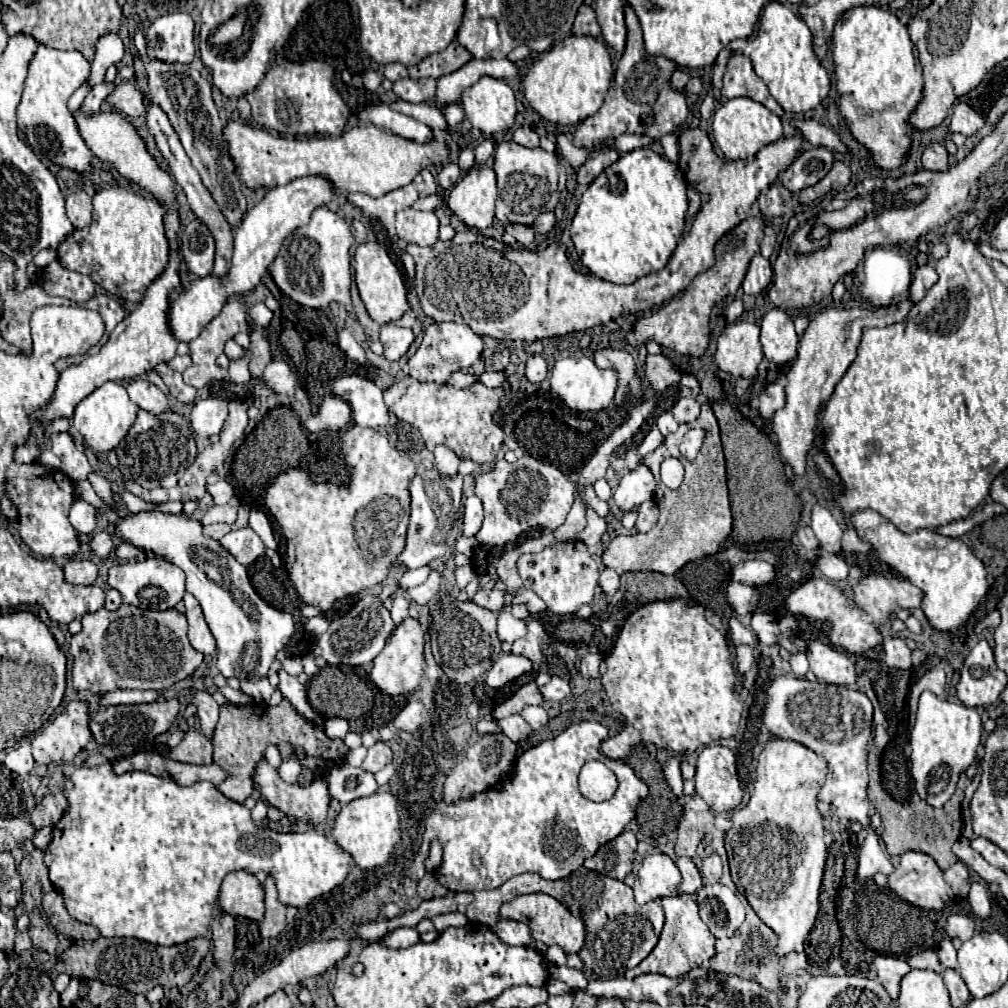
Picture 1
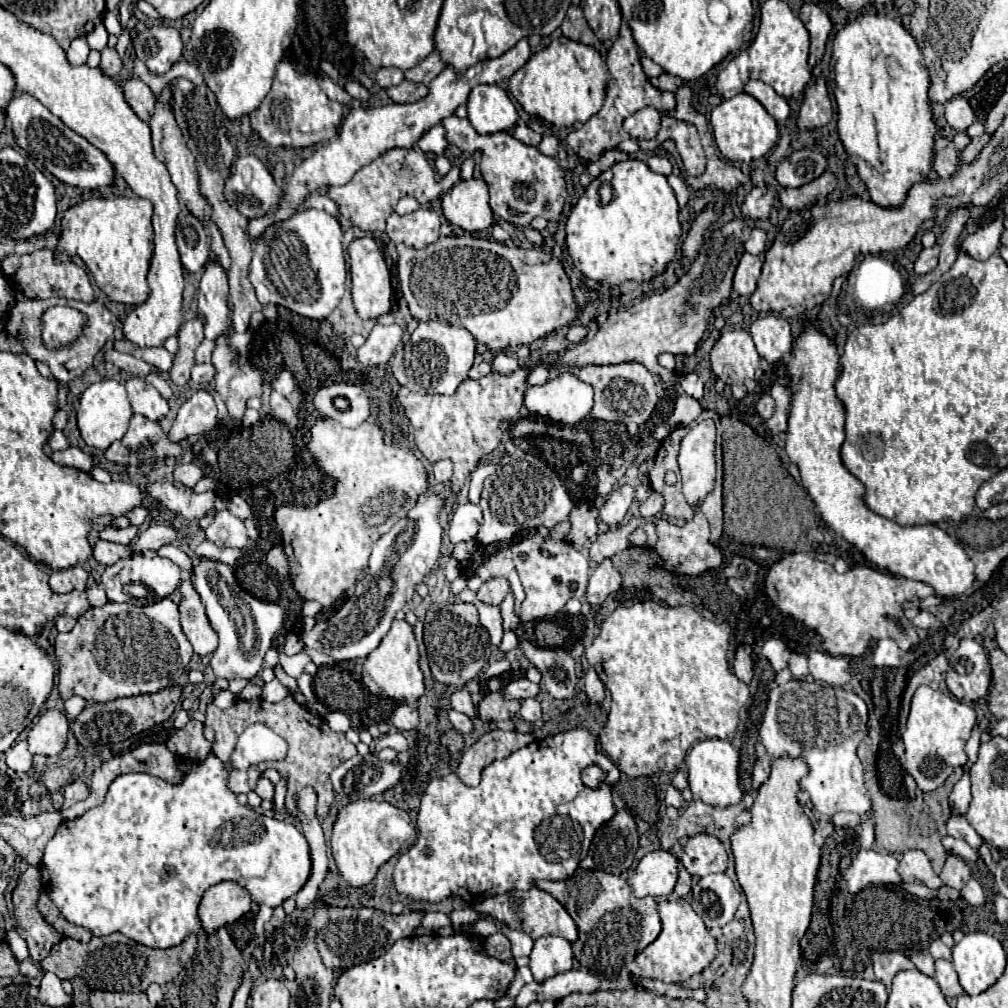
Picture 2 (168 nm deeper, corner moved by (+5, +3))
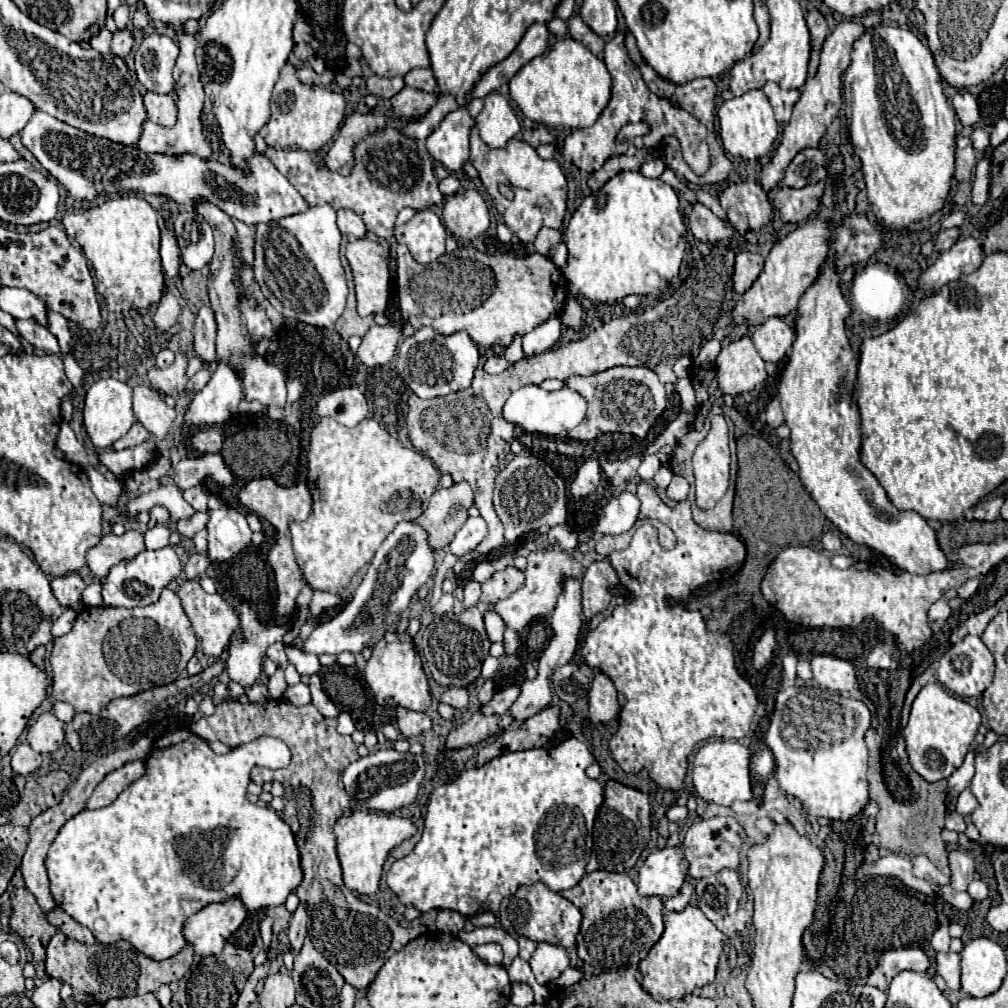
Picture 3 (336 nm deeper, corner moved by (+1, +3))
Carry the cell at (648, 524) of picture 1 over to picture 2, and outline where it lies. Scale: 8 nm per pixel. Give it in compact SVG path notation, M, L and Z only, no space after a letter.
M651 492L651 496L641 504L641 516L643 518L655 518L661 510L663 510L663 506L665 506L665 498L663 498L663 494L659 494L659 492Z

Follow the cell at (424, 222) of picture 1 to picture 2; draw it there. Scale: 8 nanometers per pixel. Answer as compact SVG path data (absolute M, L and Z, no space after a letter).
M419 208L407 216L399 216L393 212L387 220L385 232L395 244L401 242L409 248L419 250L439 240L439 226L441 218L437 212Z

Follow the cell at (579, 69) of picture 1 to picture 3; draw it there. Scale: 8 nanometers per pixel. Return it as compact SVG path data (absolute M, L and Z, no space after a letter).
M573 38L555 40L541 56L525 64L509 82L511 98L531 120L543 122L555 130L573 130L591 126L605 110L611 98L611 76L605 62L593 56Z

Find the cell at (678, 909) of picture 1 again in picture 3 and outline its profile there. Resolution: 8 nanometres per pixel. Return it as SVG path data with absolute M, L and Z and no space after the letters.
M687 906L681 912L667 912L663 916L663 922L665 932L661 940L649 950L647 958L639 962L639 970L643 974L643 988L655 1000L683 998L691 994L695 986L705 986L713 982L725 936L697 906Z

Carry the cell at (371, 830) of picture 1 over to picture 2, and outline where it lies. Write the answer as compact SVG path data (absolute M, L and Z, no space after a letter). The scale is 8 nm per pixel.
M365 798L349 802L339 810L339 816L333 824L331 850L341 878L351 886L361 888L375 878L379 866L383 866L393 854L413 846L415 840L415 824L405 810L377 798Z

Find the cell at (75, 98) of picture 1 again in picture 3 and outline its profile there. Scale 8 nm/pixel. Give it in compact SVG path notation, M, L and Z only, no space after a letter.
M101 28L101 32L97 36L91 38L91 48L101 52L101 54L107 54L109 52L109 42L111 42L111 32L107 28Z

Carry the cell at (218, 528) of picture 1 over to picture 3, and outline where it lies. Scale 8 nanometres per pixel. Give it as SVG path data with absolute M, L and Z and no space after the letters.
M129 530L123 536L107 534L95 548L87 552L87 566L95 576L105 578L111 566L115 566L121 560L131 560L135 554L143 550L145 542L139 530Z

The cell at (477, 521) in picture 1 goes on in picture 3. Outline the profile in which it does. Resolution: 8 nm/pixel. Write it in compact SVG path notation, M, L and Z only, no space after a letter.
M469 516L465 520L465 524L459 528L459 532L455 534L455 538L451 540L449 548L455 556L465 556L467 552L475 550L475 546L483 540L483 536L487 534L487 524L481 516Z

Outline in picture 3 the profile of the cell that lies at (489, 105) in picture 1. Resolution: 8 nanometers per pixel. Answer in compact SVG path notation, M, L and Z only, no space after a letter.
M491 92L489 96L485 96L485 106L475 122L481 140L491 148L503 148L521 130L511 104L499 92Z

